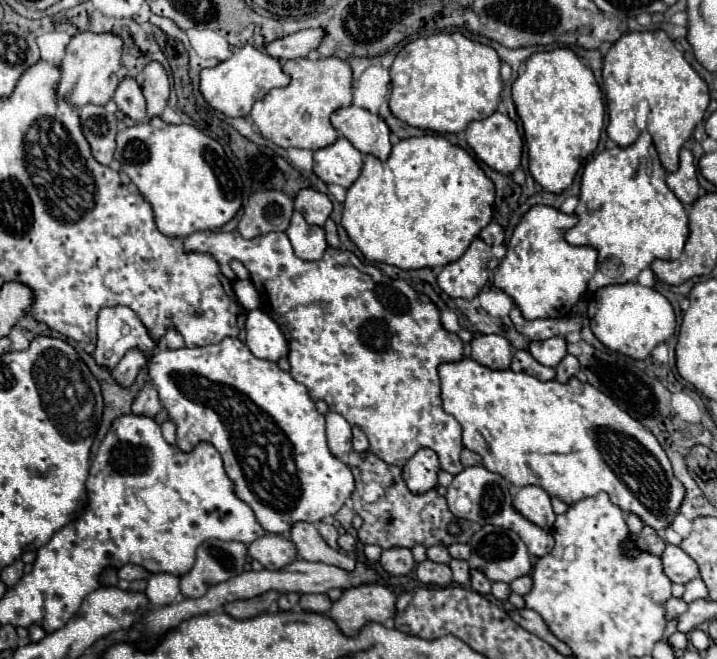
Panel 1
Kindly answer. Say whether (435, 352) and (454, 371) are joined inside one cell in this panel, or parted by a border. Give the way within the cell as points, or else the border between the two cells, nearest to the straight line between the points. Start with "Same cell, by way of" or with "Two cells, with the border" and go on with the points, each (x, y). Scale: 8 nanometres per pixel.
Two cells, with the border (463, 444), (460, 423), (456, 421), (453, 415), (446, 413), (442, 407), (441, 381), (438, 367), (445, 362), (459, 361), (467, 352)

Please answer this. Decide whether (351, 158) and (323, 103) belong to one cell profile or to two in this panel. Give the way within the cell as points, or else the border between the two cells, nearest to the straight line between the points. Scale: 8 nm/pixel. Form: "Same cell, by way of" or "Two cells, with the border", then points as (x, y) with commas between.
Two cells, with the border (313, 152), (331, 145), (339, 136)

